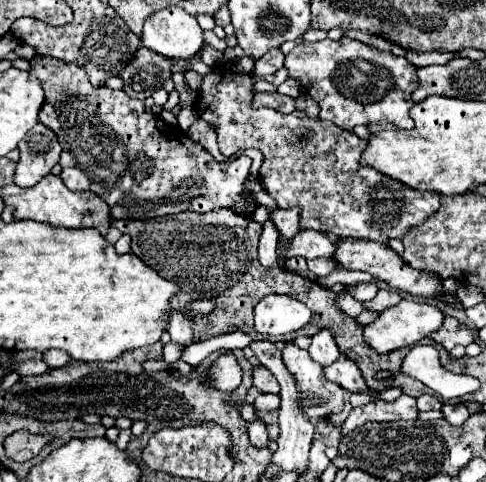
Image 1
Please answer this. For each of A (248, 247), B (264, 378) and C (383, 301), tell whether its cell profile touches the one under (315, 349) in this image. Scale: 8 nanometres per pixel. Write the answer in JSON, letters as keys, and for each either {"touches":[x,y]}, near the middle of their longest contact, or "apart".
{"A":{"touches":[332,338]},"B":"apart","C":"apart"}

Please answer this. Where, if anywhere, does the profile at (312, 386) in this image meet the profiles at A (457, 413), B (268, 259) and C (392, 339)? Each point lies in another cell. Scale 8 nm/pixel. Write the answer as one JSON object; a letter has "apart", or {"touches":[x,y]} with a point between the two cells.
{"A":"apart","B":"apart","C":"apart"}

